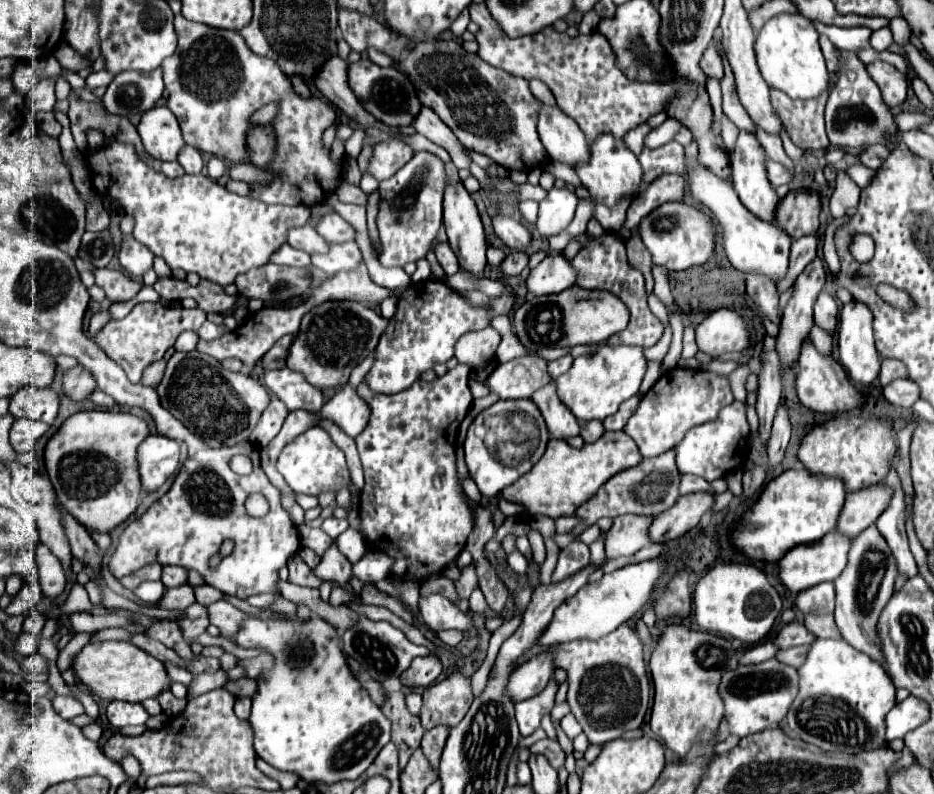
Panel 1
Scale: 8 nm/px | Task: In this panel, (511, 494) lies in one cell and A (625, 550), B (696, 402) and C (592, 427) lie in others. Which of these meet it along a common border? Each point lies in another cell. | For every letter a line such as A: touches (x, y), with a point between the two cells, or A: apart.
A: apart
B: touches (634, 442)
C: touches (595, 440)

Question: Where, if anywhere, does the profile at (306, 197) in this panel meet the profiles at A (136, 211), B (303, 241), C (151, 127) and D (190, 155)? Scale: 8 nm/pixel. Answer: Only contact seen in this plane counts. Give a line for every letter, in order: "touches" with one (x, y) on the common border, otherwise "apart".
A: touches (279, 203)
B: apart
C: touches (178, 123)
D: touches (196, 148)

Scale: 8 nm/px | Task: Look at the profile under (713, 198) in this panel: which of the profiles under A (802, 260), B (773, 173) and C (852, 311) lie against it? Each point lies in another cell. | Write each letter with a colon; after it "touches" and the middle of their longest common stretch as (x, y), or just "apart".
A: touches (787, 262)
B: apart
C: apart

